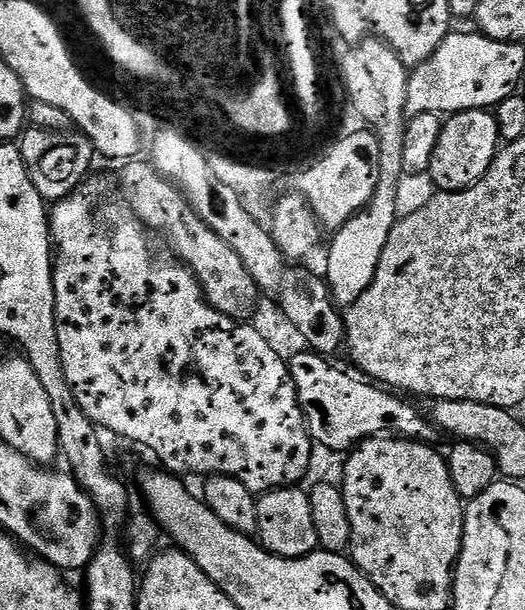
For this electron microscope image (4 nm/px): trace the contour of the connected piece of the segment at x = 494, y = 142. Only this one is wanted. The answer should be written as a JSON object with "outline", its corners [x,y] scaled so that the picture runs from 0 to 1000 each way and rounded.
{"outline":[[[880,180],[846,200],[834,223],[834,243],[827,243],[827,256],[819,262],[813,290],[823,292],[832,313],[886,311],[926,284],[945,261],[945,249],[954,238],[943,185],[930,180]]]}

